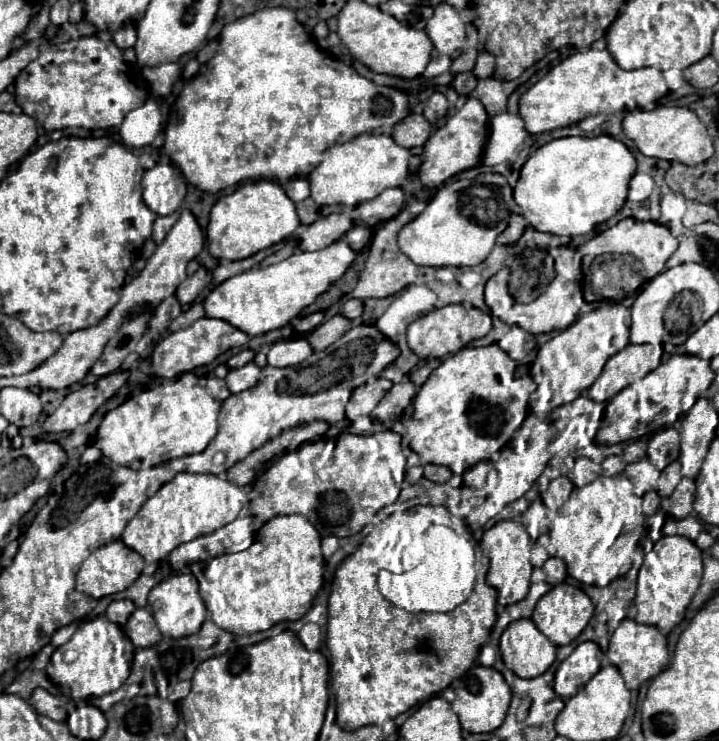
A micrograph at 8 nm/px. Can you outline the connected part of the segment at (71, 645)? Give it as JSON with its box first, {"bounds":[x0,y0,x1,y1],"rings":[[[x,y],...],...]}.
{"bounds":[46,616,133,703],"rings":[[[98,616],[94,620],[82,622],[72,640],[54,650],[46,672],[62,694],[69,696],[76,703],[87,701],[91,696],[100,697],[102,694],[114,692],[126,682],[126,678],[130,676],[133,649],[118,624],[112,624],[104,616]]]}

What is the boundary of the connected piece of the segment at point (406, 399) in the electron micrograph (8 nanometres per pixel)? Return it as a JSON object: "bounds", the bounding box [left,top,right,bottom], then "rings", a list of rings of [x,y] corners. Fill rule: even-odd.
{"bounds":[372,382,416,422],"rings":[[[412,382],[394,384],[384,394],[384,398],[378,402],[378,406],[372,410],[372,418],[378,420],[378,422],[386,422],[386,420],[398,418],[406,410],[406,406],[410,404],[414,392],[416,392],[416,388],[414,388]]]}

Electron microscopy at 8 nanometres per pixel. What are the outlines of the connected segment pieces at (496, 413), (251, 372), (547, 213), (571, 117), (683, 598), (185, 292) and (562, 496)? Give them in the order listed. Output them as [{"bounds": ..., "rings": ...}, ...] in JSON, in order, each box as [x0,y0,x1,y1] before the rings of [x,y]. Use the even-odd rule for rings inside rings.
[{"bounds":[404,344,532,474],"rings":[[[498,344],[484,348],[466,346],[456,354],[448,354],[420,386],[412,400],[412,418],[404,420],[409,447],[418,454],[420,464],[446,466],[454,474],[462,474],[464,470],[490,460],[490,456],[512,438],[514,430],[528,414],[528,394],[532,386],[528,384],[528,374],[524,378],[518,372],[518,362],[508,358],[508,354],[498,348]]]},{"bounds":[226,362,262,394],"rings":[[[248,362],[246,366],[228,370],[226,386],[232,394],[238,394],[238,392],[244,392],[244,390],[256,386],[260,382],[260,378],[262,378],[262,370],[254,362]]]},{"bounds":[514,136,638,236],"rings":[[[568,136],[556,138],[536,148],[536,152],[524,162],[514,186],[514,200],[520,206],[520,216],[534,230],[552,236],[584,236],[594,226],[610,220],[626,202],[630,178],[636,174],[638,164],[624,142],[614,136]]]},{"bounds":[520,48,668,134],"rings":[[[588,48],[576,52],[544,74],[534,86],[520,96],[520,118],[528,134],[542,134],[546,130],[566,128],[594,114],[616,114],[624,110],[642,108],[666,96],[668,86],[656,68],[622,70],[606,48]]]},{"bounds":[634,536,702,636],"rings":[[[662,536],[654,548],[654,558],[644,560],[642,568],[638,570],[636,581],[636,616],[634,620],[642,626],[654,626],[662,636],[680,624],[684,618],[684,610],[690,606],[702,578],[702,552],[696,548],[694,542],[682,536]]]},{"bounds":[176,268,208,304],"rings":[[[200,268],[196,274],[188,276],[188,278],[178,286],[178,290],[176,290],[178,302],[180,302],[180,304],[190,304],[190,302],[194,302],[194,300],[200,296],[200,292],[204,290],[204,286],[206,286],[206,276],[208,276],[208,272],[206,272],[204,268]]]},{"bounds":[542,476,574,512],"rings":[[[560,476],[560,478],[556,478],[556,480],[550,482],[548,490],[542,494],[542,502],[546,504],[546,508],[550,512],[556,512],[562,506],[562,502],[570,496],[572,490],[574,490],[574,484],[568,478]]]}]

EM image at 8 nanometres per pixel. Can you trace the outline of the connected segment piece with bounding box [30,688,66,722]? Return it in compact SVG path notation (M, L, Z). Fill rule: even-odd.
M34 690L30 704L34 706L34 710L38 710L38 714L46 714L48 718L56 720L56 722L64 722L66 720L66 712L58 706L56 698L50 696L46 690Z

